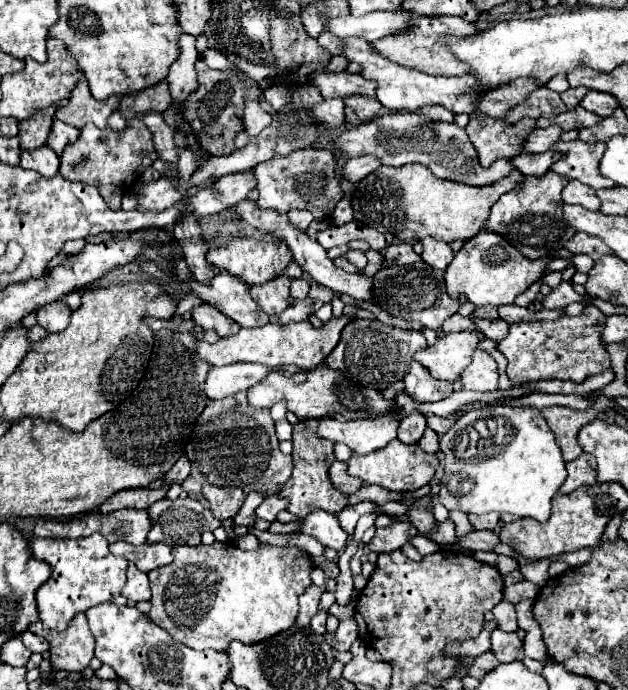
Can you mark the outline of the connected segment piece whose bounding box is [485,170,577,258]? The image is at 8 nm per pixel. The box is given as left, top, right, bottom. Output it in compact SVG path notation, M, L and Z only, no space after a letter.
M551 170L541 178L527 176L523 188L513 190L495 202L485 228L503 234L503 238L519 248L519 252L523 252L527 258L543 258L555 254L563 248L567 238L573 238L577 234L577 230L571 228L567 220L563 220L563 212L557 208L561 202L561 190L567 182L567 178L559 178L559 174L553 174Z

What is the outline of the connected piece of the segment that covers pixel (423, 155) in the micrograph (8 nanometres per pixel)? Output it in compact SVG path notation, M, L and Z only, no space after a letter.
M397 112L397 114L385 114L375 118L371 124L361 124L359 128L341 128L337 132L335 146L341 150L347 158L373 154L377 156L385 166L403 166L411 162L419 162L427 166L435 176L447 178L461 184L471 186L487 186L491 182L497 182L499 178L507 176L513 166L509 160L497 160L491 168L481 168L477 160L477 152L463 128L459 128L455 122L423 122L423 114L415 112Z

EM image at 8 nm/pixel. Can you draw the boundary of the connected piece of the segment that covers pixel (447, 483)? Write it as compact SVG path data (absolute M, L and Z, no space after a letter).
M489 406L465 412L447 434L439 438L445 454L445 474L441 478L439 502L447 510L461 510L467 514L509 512L519 518L533 518L545 522L551 514L551 498L557 494L567 478L561 448L555 442L551 428L543 414L531 406Z

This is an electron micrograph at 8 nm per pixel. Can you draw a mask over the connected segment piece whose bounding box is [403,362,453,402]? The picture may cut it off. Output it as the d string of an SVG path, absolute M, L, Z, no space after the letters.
M411 362L403 382L405 392L415 402L437 402L453 392L453 384L439 384L439 380L431 380L431 376L427 376L427 368L423 368L419 362Z

